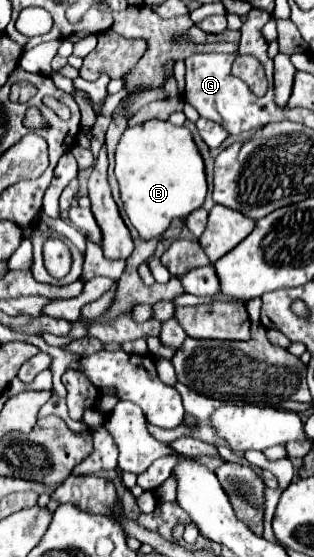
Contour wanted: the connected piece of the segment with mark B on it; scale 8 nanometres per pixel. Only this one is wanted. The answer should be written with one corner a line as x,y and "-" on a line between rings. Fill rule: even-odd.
147,121
143,125
129,127
117,145
115,151
115,175
121,189
123,209
127,213
131,225
139,231
143,239
159,237
175,217
185,219
191,211
199,209
207,195
207,179
205,179
205,163
193,141
193,135
187,127
177,127
169,121

